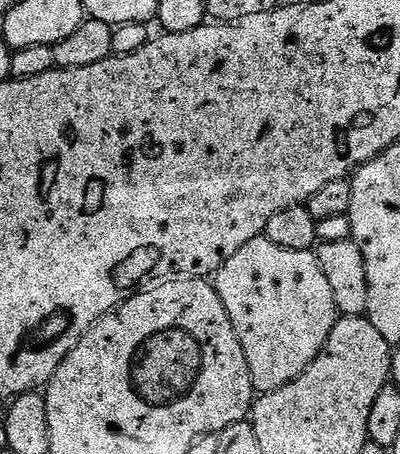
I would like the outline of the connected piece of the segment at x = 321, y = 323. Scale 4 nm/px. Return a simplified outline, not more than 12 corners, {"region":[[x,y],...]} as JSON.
{"region":[[266,235],[213,283],[259,394],[321,354],[336,320],[314,251]]}

